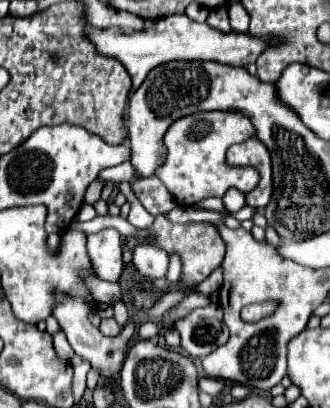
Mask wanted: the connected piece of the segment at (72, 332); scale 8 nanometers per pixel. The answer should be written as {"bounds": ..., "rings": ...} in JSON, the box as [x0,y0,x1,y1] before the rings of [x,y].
{"bounds":[53,298,135,386],"rings":[[[57,298],[57,300],[61,300],[61,302],[59,302],[57,308],[53,310],[53,316],[59,320],[61,330],[67,334],[67,340],[69,340],[71,348],[75,350],[75,354],[81,356],[85,362],[89,362],[91,368],[99,372],[101,380],[103,380],[107,386],[115,386],[117,376],[119,376],[121,366],[123,366],[123,360],[125,360],[125,354],[127,354],[129,340],[131,340],[131,336],[133,336],[133,332],[135,332],[135,326],[133,326],[133,324],[127,324],[127,326],[121,330],[121,334],[109,338],[109,336],[103,336],[103,334],[99,332],[99,328],[95,328],[95,326],[87,320],[91,308],[89,308],[83,300],[71,300],[71,298]]]}

